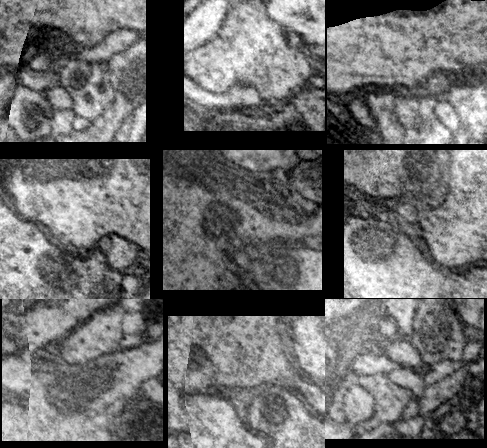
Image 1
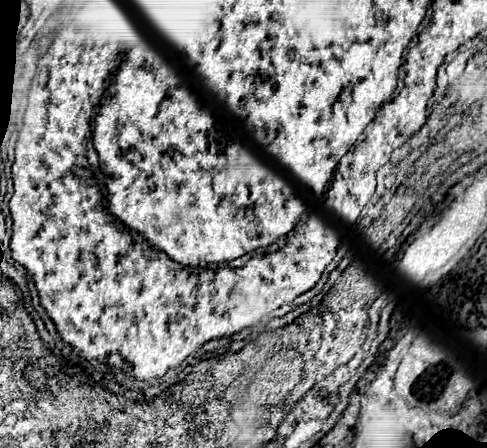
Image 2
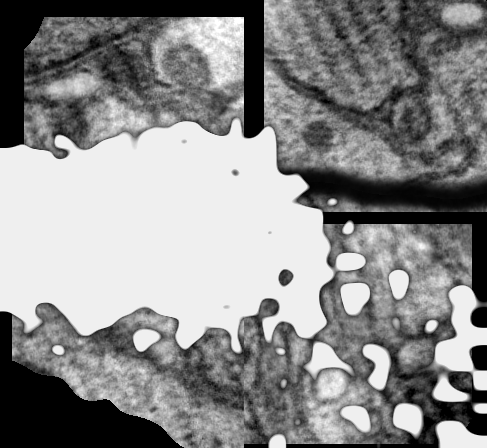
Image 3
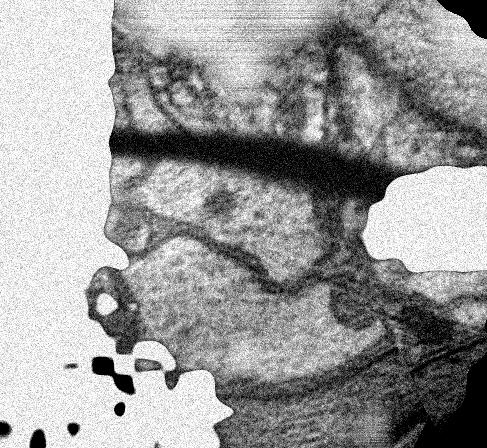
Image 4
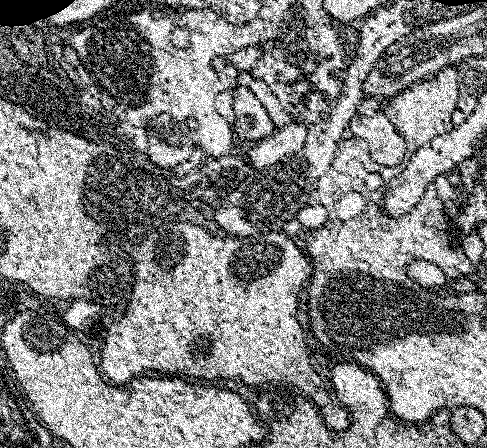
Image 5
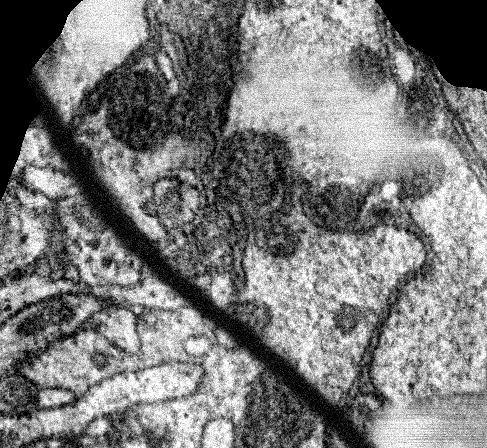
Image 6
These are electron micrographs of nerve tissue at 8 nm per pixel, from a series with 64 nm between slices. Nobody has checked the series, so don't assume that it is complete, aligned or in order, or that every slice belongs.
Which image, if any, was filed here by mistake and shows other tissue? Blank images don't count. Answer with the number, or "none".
2

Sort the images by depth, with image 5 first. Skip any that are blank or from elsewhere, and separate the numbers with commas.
5, 6, 3, 1, 4

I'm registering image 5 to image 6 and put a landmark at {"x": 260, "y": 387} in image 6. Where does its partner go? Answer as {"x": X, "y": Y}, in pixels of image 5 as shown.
{"x": 355, "y": 283}

